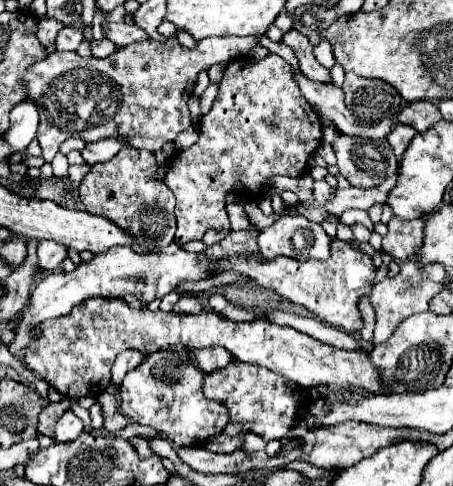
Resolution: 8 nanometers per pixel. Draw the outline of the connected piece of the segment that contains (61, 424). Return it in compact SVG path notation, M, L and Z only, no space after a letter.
M67 411L67 413L55 423L53 439L55 439L57 443L67 443L67 441L71 441L71 439L77 439L77 437L79 437L79 431L83 431L81 419L79 419L73 411Z

